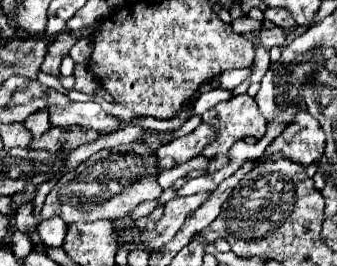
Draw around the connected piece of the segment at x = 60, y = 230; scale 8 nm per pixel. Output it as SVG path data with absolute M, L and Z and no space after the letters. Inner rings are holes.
M53 216L37 224L37 234L45 246L63 246L67 224L59 216Z

